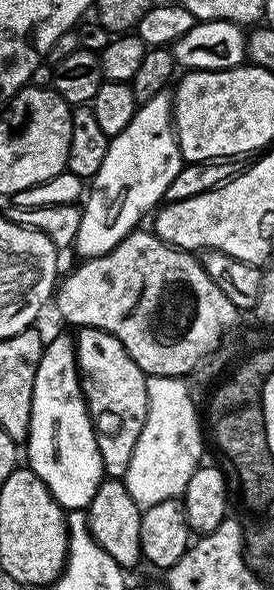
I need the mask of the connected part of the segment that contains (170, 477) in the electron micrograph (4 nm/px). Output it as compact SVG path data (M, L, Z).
M152 375L146 380L148 417L144 429L140 429L136 449L132 449L132 461L124 476L128 493L139 509L185 496L192 473L203 462L202 427L198 424L198 411L186 382L177 375Z

